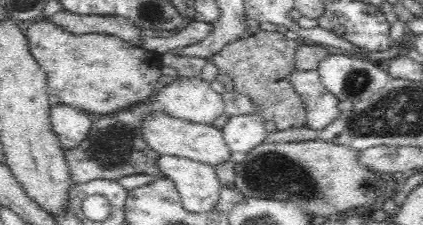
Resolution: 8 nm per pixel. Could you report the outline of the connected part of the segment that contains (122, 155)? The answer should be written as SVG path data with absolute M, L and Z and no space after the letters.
M152 99L94 121L87 139L72 149L62 149L70 174L70 185L77 186L95 179L117 181L136 174L164 177L159 168L161 155L144 142L142 134L144 121L159 111L160 104Z

